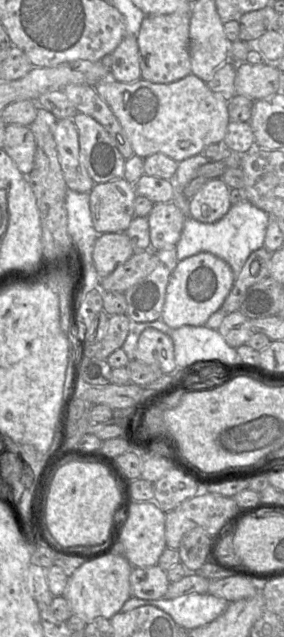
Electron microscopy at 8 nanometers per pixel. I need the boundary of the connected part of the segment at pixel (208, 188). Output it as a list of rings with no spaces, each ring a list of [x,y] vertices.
[[[221,178],[209,179],[189,200],[189,214],[202,223],[222,219],[232,207],[230,188]]]

